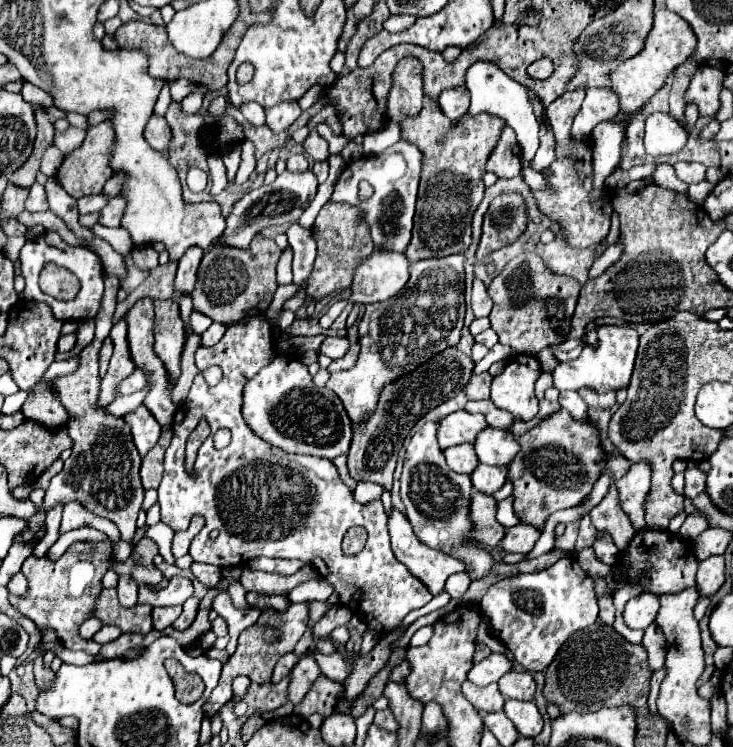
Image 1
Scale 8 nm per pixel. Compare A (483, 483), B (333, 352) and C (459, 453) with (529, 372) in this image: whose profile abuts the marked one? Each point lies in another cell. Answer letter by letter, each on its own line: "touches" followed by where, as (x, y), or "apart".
A: apart
B: apart
C: apart

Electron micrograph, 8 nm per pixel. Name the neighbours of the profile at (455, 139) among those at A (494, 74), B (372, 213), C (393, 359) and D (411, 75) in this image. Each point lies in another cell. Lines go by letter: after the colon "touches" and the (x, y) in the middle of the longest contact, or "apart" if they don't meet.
A: touches (490, 114)
B: touches (417, 190)
C: touches (436, 257)
D: touches (416, 115)

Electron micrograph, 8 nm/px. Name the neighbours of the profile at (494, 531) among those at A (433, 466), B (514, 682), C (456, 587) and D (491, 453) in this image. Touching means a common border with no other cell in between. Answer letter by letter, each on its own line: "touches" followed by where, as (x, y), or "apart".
A: touches (470, 521)
B: apart
C: apart
D: apart

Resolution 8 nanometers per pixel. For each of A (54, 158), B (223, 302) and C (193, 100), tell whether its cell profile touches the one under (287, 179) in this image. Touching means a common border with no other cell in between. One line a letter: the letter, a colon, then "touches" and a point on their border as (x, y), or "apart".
A: apart
B: touches (238, 247)
C: apart

